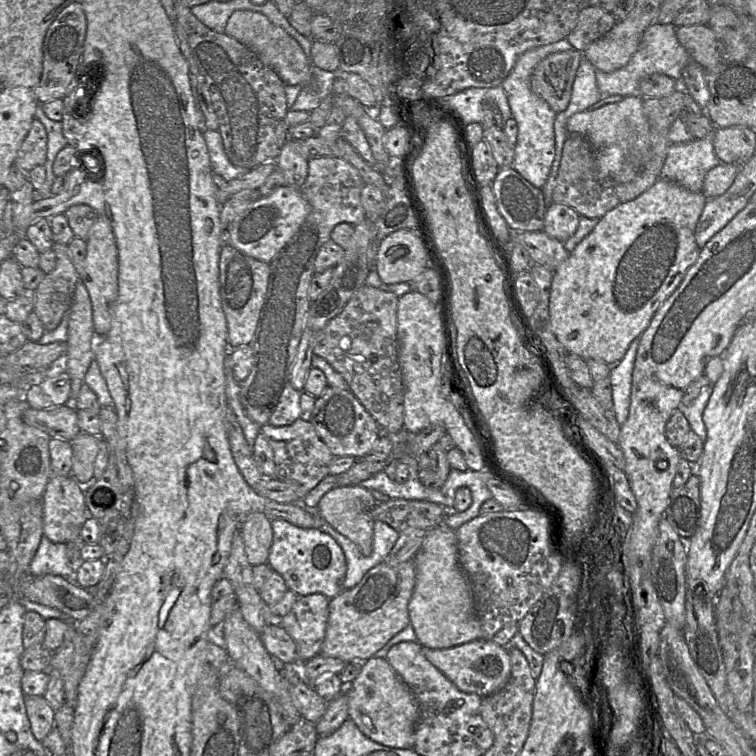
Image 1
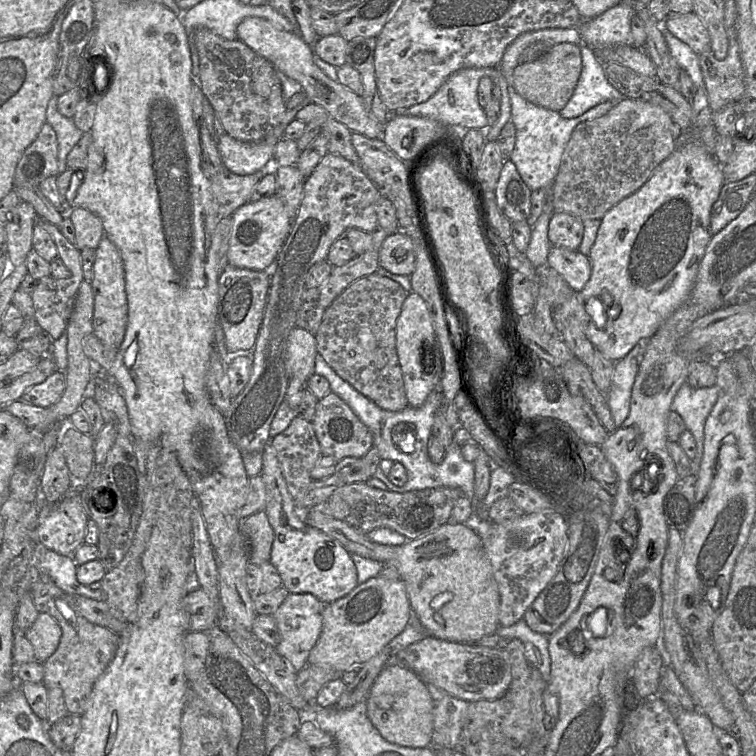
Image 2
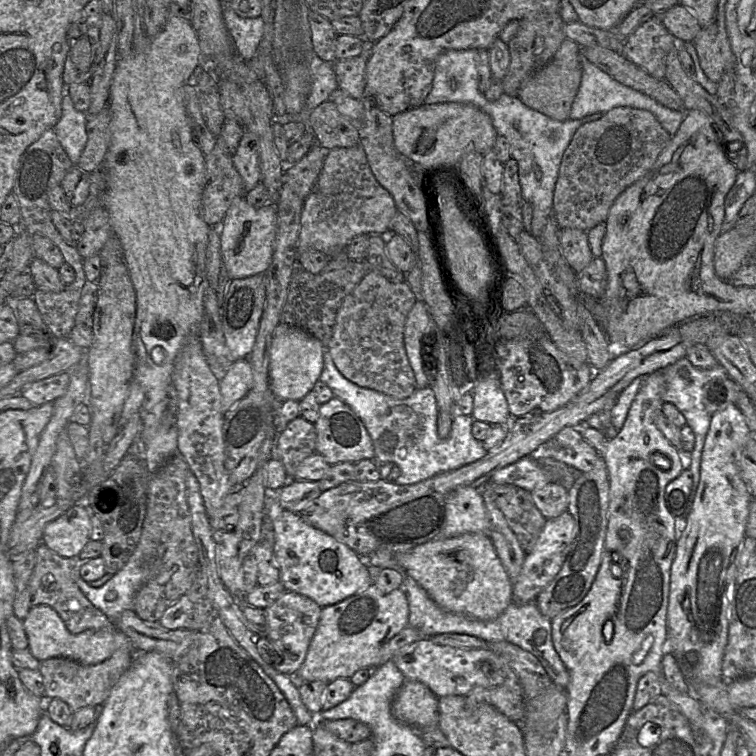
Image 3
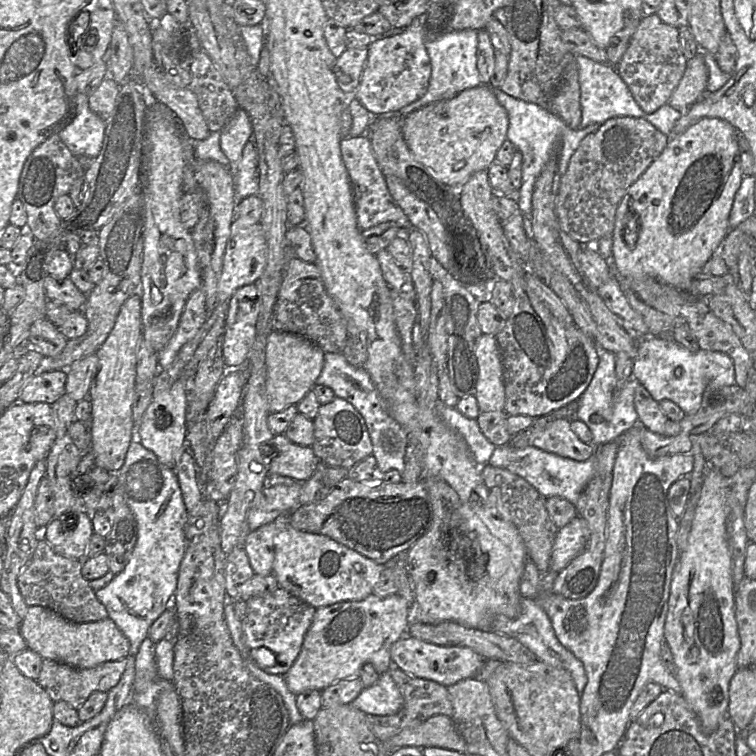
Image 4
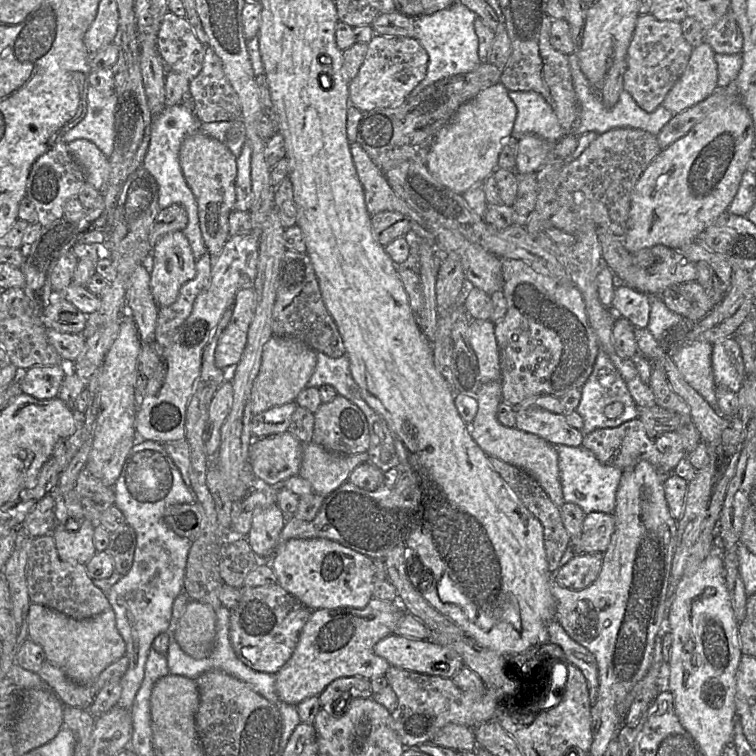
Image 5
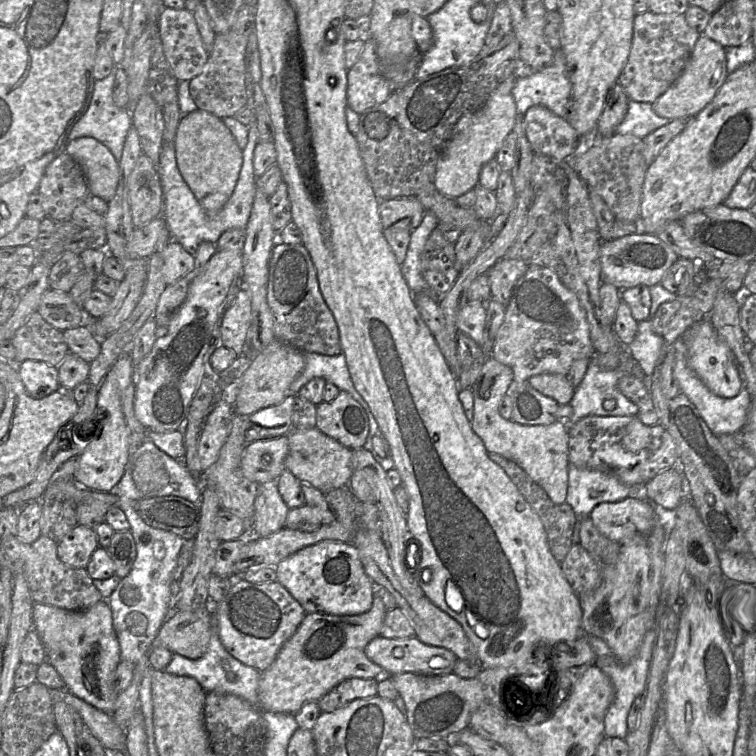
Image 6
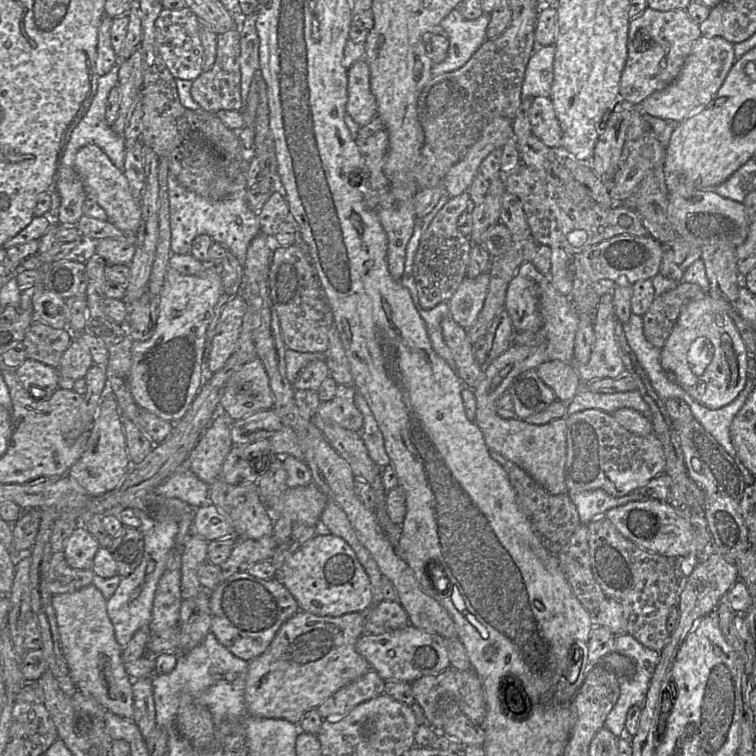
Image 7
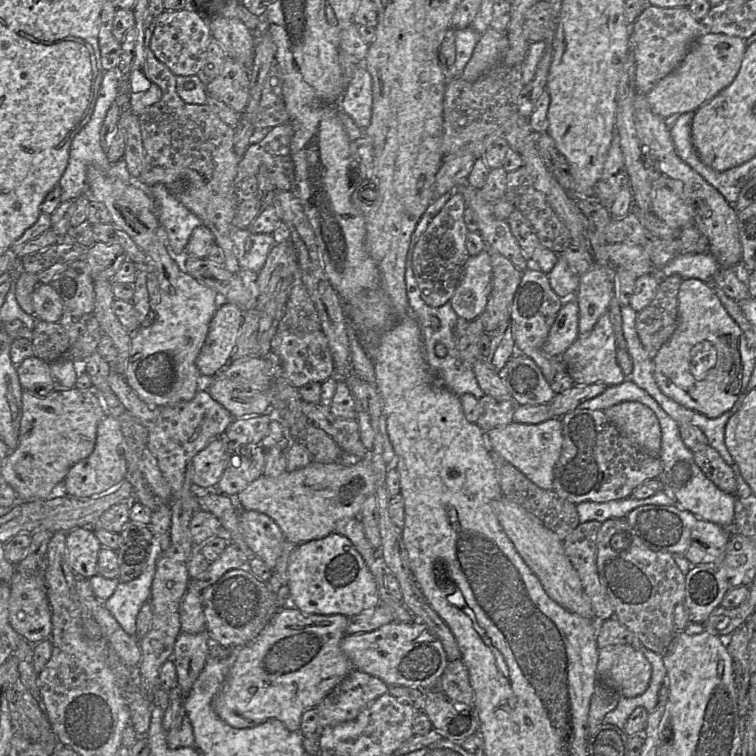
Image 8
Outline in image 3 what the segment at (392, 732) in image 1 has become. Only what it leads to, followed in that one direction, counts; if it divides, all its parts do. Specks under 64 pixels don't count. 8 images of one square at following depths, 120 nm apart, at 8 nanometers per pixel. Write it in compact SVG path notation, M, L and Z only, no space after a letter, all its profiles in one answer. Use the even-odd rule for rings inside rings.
M406 680L392 705L393 717L417 731L438 726L439 698L423 683Z

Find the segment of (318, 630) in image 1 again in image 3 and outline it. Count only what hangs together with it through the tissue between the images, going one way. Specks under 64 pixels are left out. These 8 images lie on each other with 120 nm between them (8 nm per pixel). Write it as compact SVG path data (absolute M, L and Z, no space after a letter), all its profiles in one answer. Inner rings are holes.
M287 591L264 609L266 617L264 637L277 648L276 653L281 656L280 663L272 665L277 672L296 677L318 626L321 610L322 608L308 597Z

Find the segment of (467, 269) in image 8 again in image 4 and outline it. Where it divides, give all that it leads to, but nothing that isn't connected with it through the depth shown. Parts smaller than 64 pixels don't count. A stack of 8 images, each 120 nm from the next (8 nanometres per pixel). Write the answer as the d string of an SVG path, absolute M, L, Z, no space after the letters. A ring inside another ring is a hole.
M482 334L475 348L478 364L475 398L480 412L504 411L505 390L496 336Z

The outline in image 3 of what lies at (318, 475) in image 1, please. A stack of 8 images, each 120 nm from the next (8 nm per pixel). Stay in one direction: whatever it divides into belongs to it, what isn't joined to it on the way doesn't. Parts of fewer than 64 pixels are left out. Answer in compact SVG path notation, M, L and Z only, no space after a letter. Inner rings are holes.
M298 416L288 422L273 444L273 458L280 460L290 480L295 467L305 458L316 453L314 424Z

